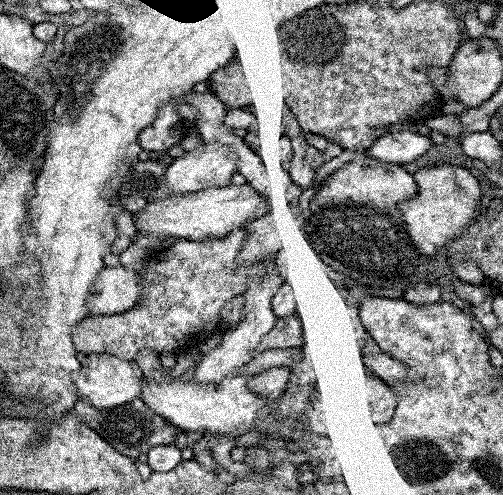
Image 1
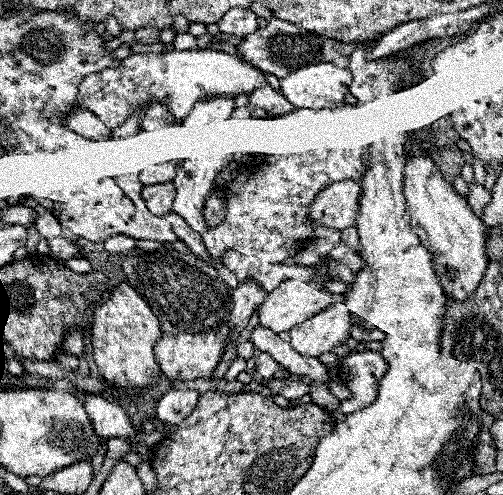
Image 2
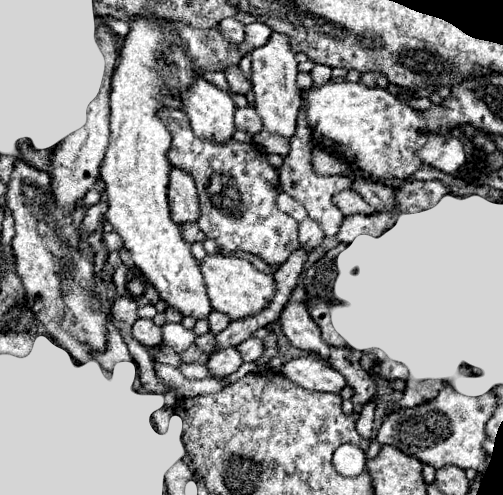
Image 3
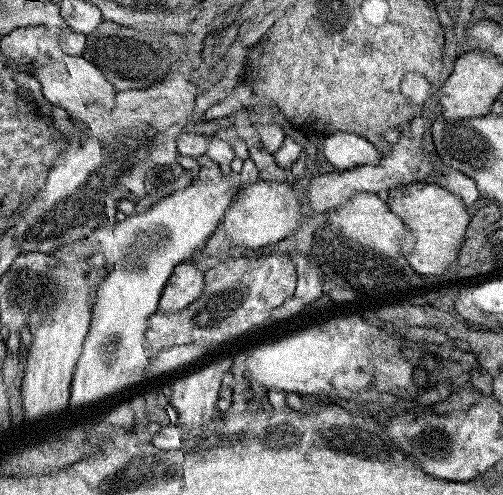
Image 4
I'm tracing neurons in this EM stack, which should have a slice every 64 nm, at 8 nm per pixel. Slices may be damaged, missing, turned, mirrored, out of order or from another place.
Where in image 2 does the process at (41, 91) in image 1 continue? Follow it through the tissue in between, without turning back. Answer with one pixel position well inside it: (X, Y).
(480, 354)

